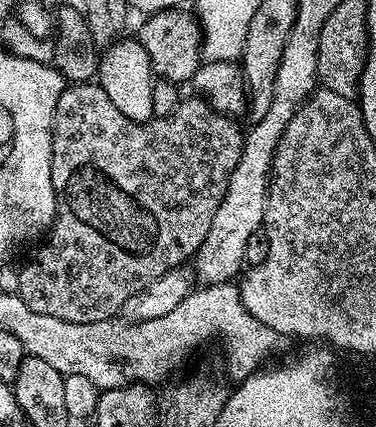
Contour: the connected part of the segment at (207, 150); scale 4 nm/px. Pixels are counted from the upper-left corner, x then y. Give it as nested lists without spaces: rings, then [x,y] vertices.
[[[72,83],[65,87],[56,104],[52,124],[52,178],[56,192],[56,220],[52,222],[50,236],[43,242],[45,245],[37,251],[36,258],[25,269],[23,267],[19,270],[18,296],[24,300],[26,307],[30,307],[30,311],[38,311],[38,315],[54,315],[54,319],[66,319],[70,323],[110,321],[123,310],[130,295],[138,295],[142,287],[150,287],[150,283],[154,283],[171,269],[181,268],[187,262],[184,261],[187,257],[188,260],[195,258],[210,231],[210,223],[214,223],[218,207],[224,202],[228,180],[240,161],[246,136],[245,130],[243,128],[240,130],[233,118],[216,112],[203,99],[195,100],[181,100],[176,110],[168,117],[154,116],[150,121],[135,122],[134,119],[122,115],[122,112],[110,103],[109,96],[100,84]]]

